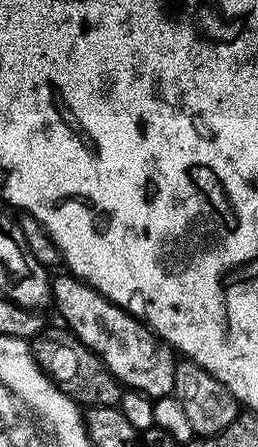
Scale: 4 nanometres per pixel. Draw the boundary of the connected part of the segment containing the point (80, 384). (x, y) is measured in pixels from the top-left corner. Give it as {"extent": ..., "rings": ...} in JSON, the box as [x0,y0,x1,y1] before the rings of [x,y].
{"extent":[30,326,124,408],"rings":[[[43,326],[42,332],[30,343],[36,365],[61,391],[83,408],[116,407],[124,390],[118,378],[100,361],[95,351],[89,351],[65,326]]]}

